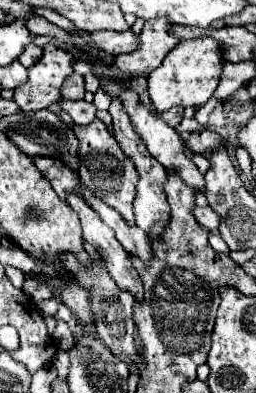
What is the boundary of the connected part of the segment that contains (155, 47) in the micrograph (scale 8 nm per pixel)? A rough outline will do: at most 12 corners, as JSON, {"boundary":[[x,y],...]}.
{"boundary":[[166,17],[146,21],[132,53],[114,57],[126,81],[146,77],[178,39]]}

